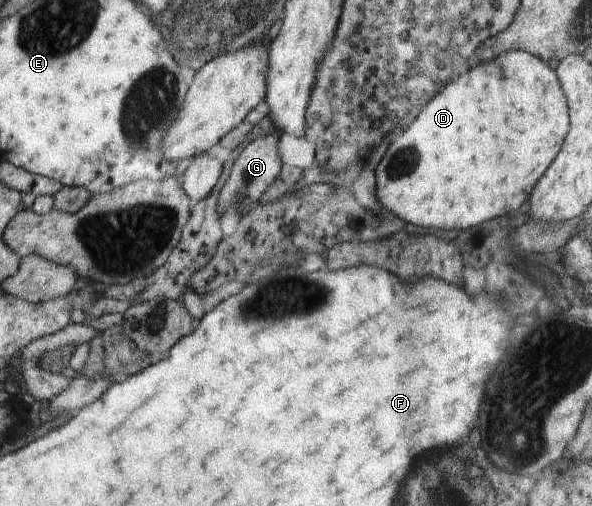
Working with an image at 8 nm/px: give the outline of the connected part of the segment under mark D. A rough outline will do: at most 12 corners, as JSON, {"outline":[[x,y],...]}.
{"outline":[[521,50],[392,137],[376,194],[415,231],[516,214],[568,103]]}

